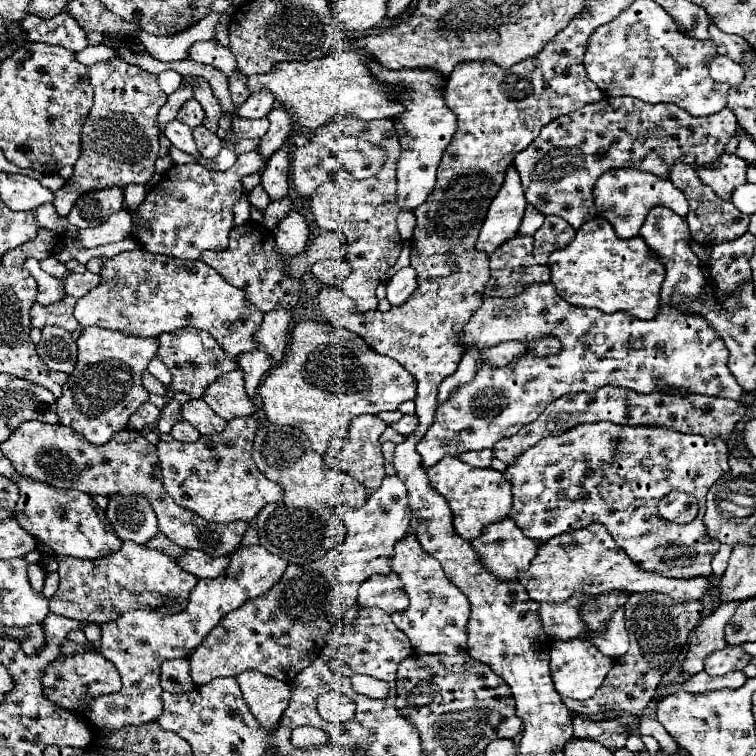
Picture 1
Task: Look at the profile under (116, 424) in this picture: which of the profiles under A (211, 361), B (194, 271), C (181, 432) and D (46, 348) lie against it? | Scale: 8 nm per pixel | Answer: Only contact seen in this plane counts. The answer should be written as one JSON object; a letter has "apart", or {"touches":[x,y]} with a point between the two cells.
{"A":{"touches":[157,347]},"B":{"touches":[119,330]},"C":"apart","D":{"touches":[76,355]}}

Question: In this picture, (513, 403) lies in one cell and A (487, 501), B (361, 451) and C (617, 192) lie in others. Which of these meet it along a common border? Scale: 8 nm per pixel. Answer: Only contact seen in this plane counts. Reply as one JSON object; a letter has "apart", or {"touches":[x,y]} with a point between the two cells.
{"A":{"touches":[444,456]},"B":"apart","C":{"touches":[658,206]}}

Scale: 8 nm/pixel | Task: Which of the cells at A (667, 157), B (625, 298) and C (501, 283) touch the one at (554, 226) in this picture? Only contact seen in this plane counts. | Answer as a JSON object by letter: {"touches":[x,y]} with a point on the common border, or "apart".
{"A":{"touches":[563,220]},"B":{"touches":[560,248]},"C":{"touches":[533,255]}}

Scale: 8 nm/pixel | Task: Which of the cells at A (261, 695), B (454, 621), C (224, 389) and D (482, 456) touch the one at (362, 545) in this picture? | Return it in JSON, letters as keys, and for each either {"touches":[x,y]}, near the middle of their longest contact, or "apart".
{"A":{"touches":[264,673]},"B":{"touches":[392,551]},"C":"apart","D":"apart"}

